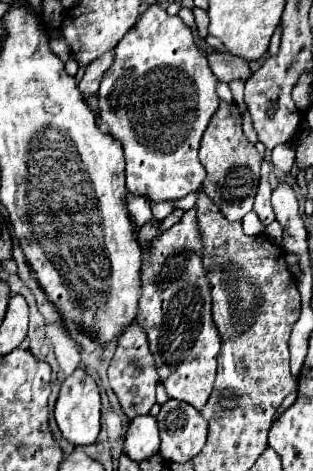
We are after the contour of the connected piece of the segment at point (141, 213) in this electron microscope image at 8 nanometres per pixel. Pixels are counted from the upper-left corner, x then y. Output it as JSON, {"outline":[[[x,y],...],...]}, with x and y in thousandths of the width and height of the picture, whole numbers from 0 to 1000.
{"outline":[[[409,414],[409,448],[415,448],[415,461],[422,461],[435,486],[447,486],[454,478],[486,469],[486,448],[479,448],[473,423],[441,423],[428,414]]]}

